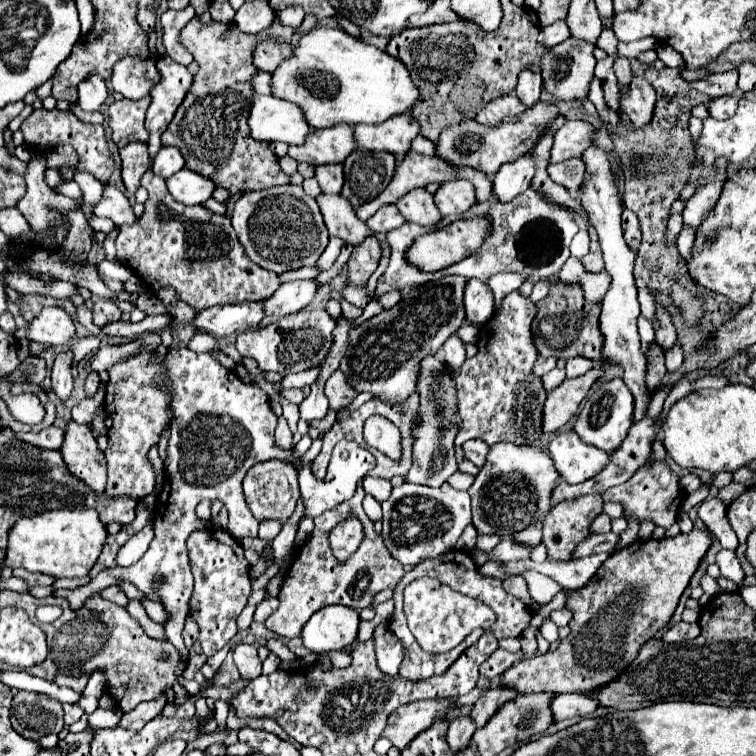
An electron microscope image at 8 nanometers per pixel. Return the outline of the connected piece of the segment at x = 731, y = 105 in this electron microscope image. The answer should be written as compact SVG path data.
M730 95L730 97L716 97L708 105L708 111L710 111L710 117L714 119L728 119L736 113L736 107L738 107L738 97Z

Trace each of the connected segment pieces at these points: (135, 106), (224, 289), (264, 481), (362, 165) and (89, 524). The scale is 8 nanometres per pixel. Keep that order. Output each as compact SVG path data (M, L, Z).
M150 97L140 101L114 101L108 109L108 125L112 129L112 141L118 147L124 147L132 141L148 143L148 131L144 127L144 115L150 105Z
M148 171L142 179L142 187L148 189L150 197L144 203L144 213L134 225L122 225L120 235L116 237L116 259L130 267L138 279L146 283L146 287L156 293L164 287L174 287L178 291L178 297L186 301L194 309L208 309L214 305L232 305L242 301L260 301L266 299L280 287L278 275L272 271L266 271L252 263L248 255L244 253L244 247L240 245L228 215L216 215L204 205L182 205L168 195L164 179L152 175Z
M280 459L264 461L254 465L244 477L244 495L250 511L258 521L264 519L278 519L286 523L286 519L294 513L300 489L298 489L298 473L292 463L284 463Z
M356 149L344 161L344 187L340 191L352 205L372 201L388 187L396 167L396 157L390 153L374 153Z
M52 509L40 515L22 517L8 531L6 565L24 567L30 573L44 573L56 579L60 577L84 577L94 567L104 539L106 527L100 523L96 511L72 511L72 509Z

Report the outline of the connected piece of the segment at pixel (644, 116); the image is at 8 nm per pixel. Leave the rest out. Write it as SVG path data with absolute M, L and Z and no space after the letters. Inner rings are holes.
M632 77L628 93L624 93L620 97L620 103L622 103L622 111L630 117L632 125L636 129L642 129L644 125L648 125L652 121L656 93L652 87L648 87L648 83L644 83L644 79Z

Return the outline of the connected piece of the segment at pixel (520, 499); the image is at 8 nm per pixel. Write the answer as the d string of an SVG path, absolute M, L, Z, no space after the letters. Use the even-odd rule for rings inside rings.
M512 443L492 445L486 465L480 469L478 477L468 489L472 497L472 525L478 533L508 537L512 531L522 531L532 523L542 523L544 515L548 513L552 487L558 479L560 475L556 475L552 459L546 451Z

